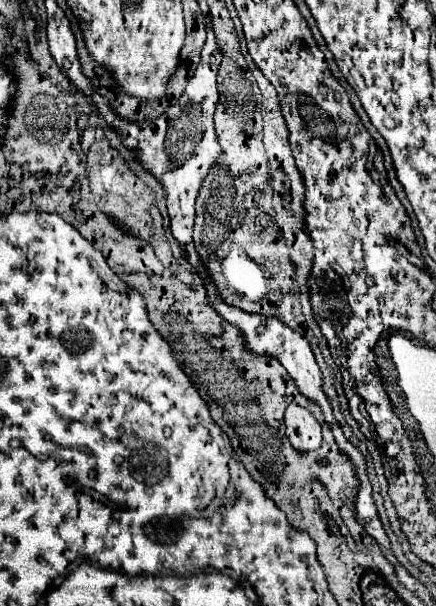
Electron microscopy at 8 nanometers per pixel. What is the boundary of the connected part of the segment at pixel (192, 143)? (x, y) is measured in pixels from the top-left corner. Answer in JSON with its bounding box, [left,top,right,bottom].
[113,30,221,280]

